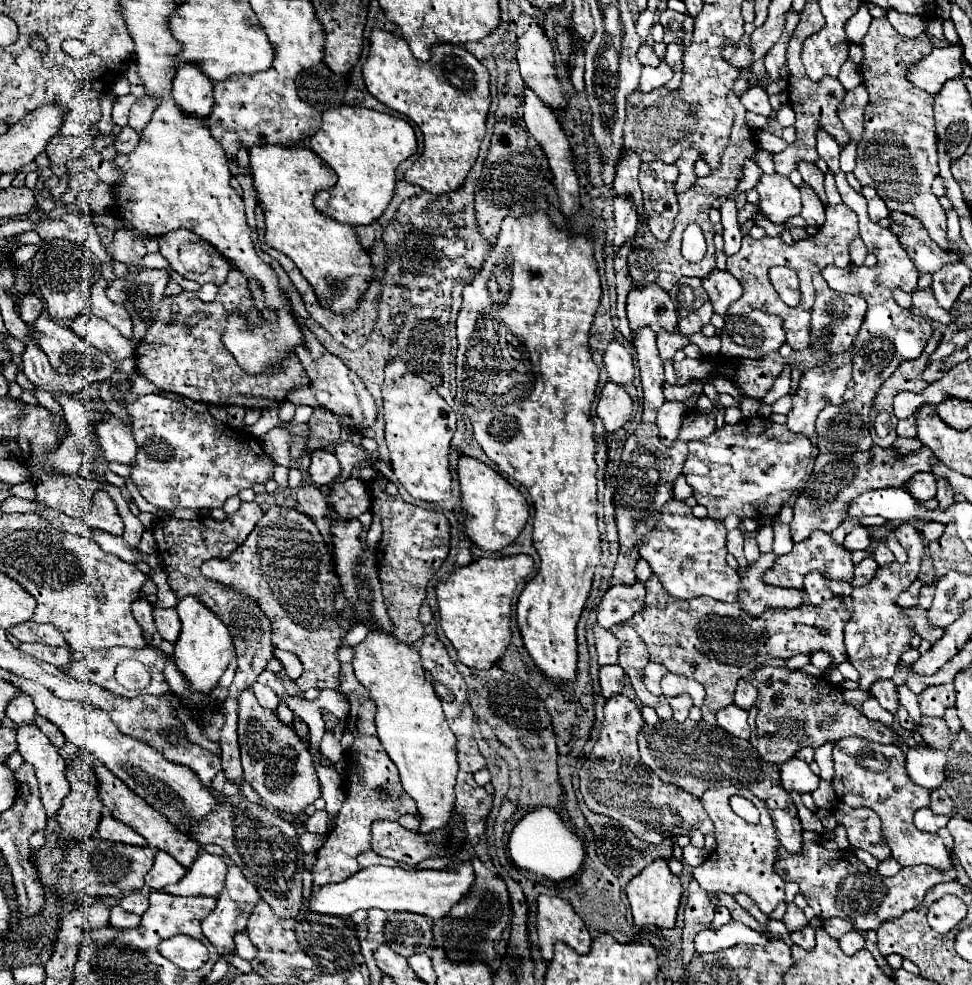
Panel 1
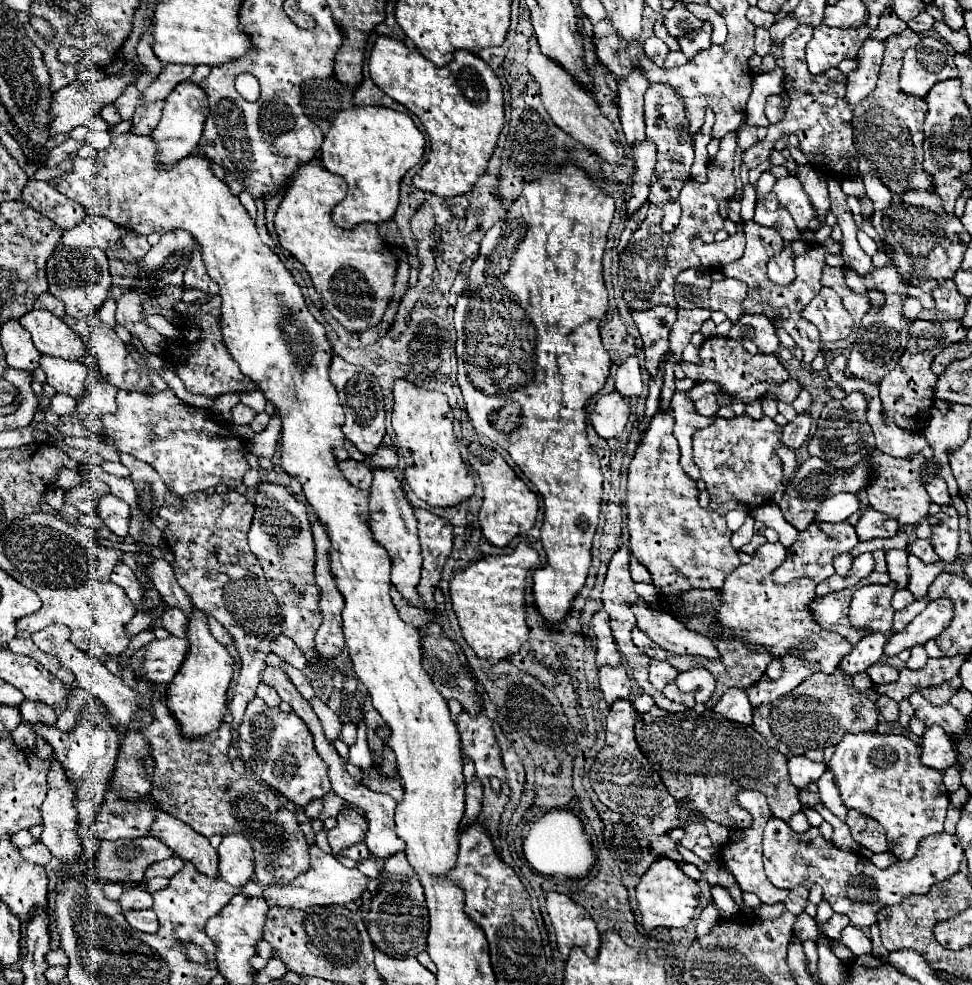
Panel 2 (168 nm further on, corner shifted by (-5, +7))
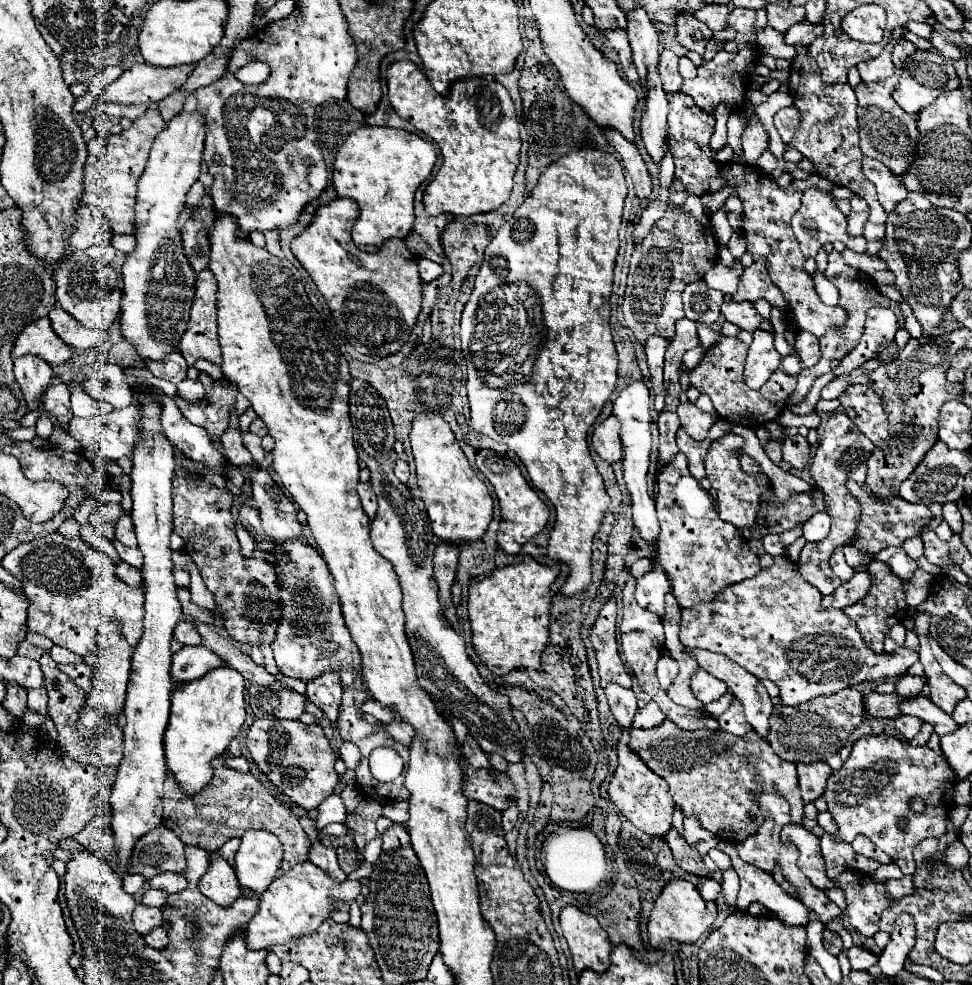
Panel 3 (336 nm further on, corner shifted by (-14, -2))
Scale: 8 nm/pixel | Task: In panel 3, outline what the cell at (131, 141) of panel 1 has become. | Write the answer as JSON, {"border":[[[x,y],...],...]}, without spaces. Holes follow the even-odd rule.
{"border":[[[172,92],[168,98],[162,98],[158,102],[158,110],[160,110],[160,116],[164,122],[172,120],[180,110],[182,110],[182,104],[186,100],[186,92]]]}

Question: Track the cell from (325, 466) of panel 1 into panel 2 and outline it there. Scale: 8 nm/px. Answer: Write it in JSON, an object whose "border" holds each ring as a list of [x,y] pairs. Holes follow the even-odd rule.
{"border":[[[349,459],[349,461],[341,461],[339,467],[341,467],[345,479],[351,485],[355,485],[359,489],[365,489],[365,491],[371,487],[371,471],[367,469],[365,463],[359,463],[359,461]]]}

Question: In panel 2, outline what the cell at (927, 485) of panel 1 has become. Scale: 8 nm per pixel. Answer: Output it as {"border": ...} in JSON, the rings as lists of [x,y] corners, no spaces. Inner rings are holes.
{"border":[[[935,477],[935,481],[931,481],[931,483],[927,485],[927,493],[931,495],[931,501],[937,503],[939,507],[951,503],[951,497],[949,497],[949,493],[947,493],[947,485],[945,485],[943,479],[937,479],[937,477]]]}

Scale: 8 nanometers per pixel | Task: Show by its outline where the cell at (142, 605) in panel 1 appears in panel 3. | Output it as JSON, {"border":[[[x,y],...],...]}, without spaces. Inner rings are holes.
{"border":[[[118,562],[118,566],[116,566],[116,576],[118,576],[122,582],[126,582],[128,586],[132,586],[132,588],[140,588],[140,586],[142,586],[140,570],[134,568],[134,566],[130,566],[130,564],[126,564],[126,562]]]}

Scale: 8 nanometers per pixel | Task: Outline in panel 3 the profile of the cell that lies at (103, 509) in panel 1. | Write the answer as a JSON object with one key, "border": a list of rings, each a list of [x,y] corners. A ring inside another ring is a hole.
{"border":[[[122,514],[116,522],[116,540],[120,540],[128,548],[136,548],[136,534],[132,530],[130,514]]]}

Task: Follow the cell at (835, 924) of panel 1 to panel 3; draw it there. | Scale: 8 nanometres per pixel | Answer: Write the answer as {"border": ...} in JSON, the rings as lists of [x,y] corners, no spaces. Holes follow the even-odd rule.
{"border":[[[824,930],[824,946],[826,946],[834,956],[838,956],[838,952],[842,950],[842,938],[840,938],[836,932],[832,932],[832,930]]]}

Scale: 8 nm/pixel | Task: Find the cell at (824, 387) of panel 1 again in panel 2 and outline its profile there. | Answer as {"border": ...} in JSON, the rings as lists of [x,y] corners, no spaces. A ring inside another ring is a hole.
{"border":[[[803,413],[797,415],[797,419],[789,425],[783,427],[783,435],[781,435],[781,443],[789,449],[799,449],[807,437],[809,437],[809,429],[811,429],[811,415]]]}

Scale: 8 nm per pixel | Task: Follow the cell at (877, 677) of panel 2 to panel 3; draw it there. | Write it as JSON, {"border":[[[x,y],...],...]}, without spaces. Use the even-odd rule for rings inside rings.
{"border":[[[904,675],[896,682],[896,692],[904,698],[914,698],[918,694],[922,694],[922,684],[926,681],[924,676]]]}

